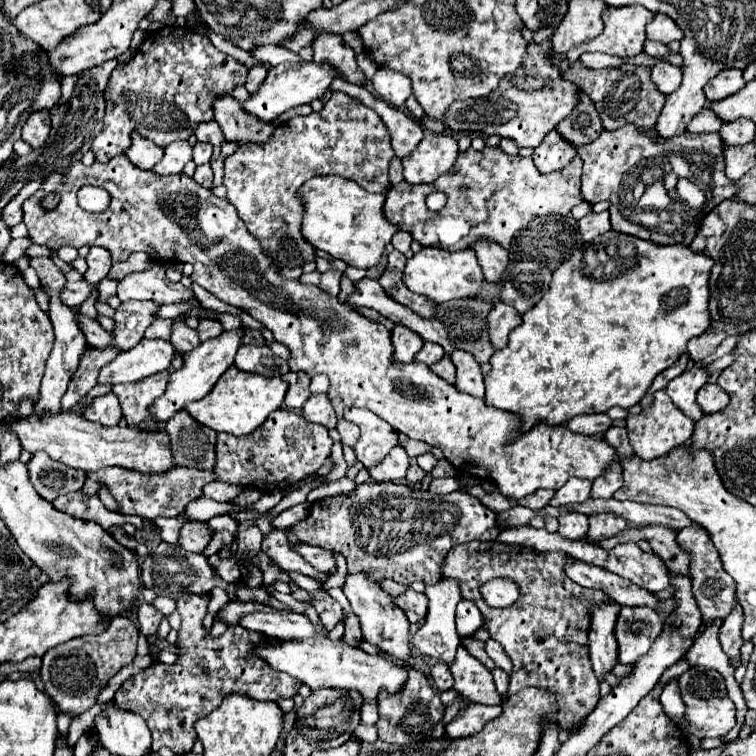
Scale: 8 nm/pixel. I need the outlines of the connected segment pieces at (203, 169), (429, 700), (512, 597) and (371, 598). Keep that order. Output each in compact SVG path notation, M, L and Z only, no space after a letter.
M205 163L205 165L199 165L197 167L197 171L195 171L195 175L193 175L193 179L197 181L197 183L201 183L203 187L213 187L213 171L211 171L211 165L209 163Z
M409 667L409 683L405 683L405 691L401 695L389 695L387 691L381 691L379 699L379 739L387 743L415 743L415 741L431 741L441 739L443 729L443 703L439 699L439 693L431 689L425 675L417 669Z
M491 579L481 587L481 595L489 606L495 608L510 607L519 597L517 585L511 579Z
M347 573L345 577L345 585L343 585L345 597L351 603L353 613L359 617L361 621L361 631L363 631L363 639L377 645L381 651L393 655L395 659L407 659L411 645L409 645L409 621L407 615L403 615L401 607L395 605L393 597L389 593L385 593L379 585L379 581L371 579L369 575L361 573Z

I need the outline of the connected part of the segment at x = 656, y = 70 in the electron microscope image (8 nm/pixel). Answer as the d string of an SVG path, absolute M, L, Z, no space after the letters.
M659 59L659 61L653 65L651 79L653 79L653 83L657 85L657 89L659 89L661 93L669 95L669 93L673 93L673 91L681 85L683 67L673 65L673 63L669 63L667 59Z

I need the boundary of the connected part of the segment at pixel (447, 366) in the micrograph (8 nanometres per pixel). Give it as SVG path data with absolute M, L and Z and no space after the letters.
M445 355L441 361L437 361L433 367L431 367L441 379L449 381L449 383L455 383L455 365L451 363L451 359Z

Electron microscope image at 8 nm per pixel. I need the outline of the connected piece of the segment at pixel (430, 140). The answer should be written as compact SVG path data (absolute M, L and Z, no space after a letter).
M425 133L425 139L413 155L403 159L403 175L411 185L433 183L439 175L447 173L459 155L457 139L445 133Z

